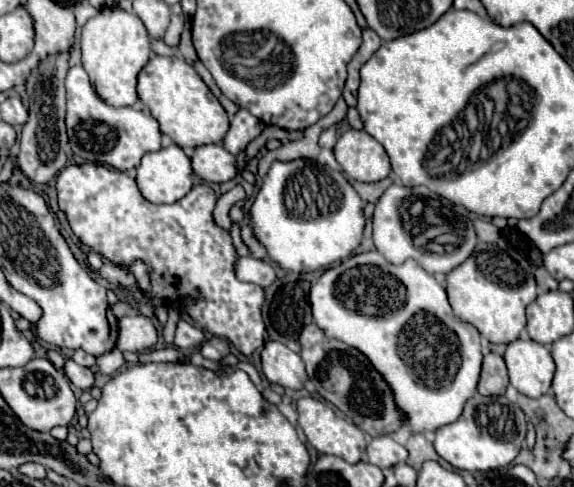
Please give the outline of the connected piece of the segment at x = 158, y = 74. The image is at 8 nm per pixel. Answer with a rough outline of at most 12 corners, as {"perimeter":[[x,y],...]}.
{"perimeter":[[154,55],[138,97],[180,147],[222,143],[228,115],[180,57]]}

